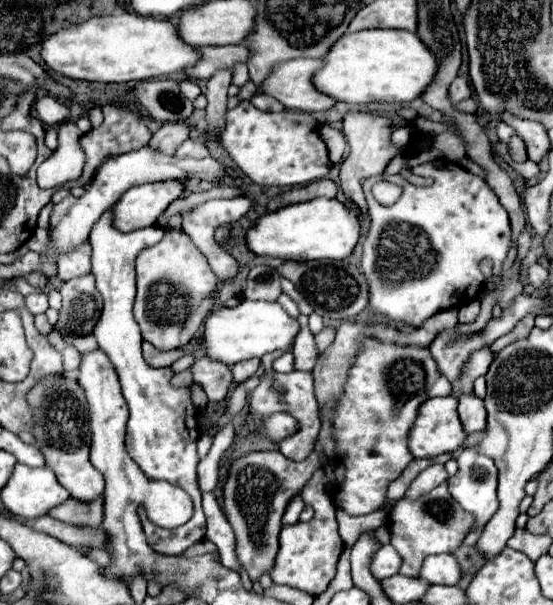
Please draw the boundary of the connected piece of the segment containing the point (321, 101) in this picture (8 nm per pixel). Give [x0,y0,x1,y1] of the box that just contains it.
[261,59,335,111]

